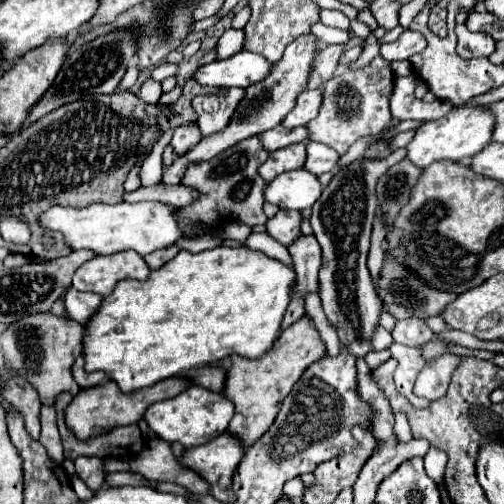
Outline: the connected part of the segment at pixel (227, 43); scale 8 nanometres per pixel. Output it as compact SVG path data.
M227 29L217 43L219 59L225 59L225 57L231 57L231 55L239 53L241 47L243 47L243 41L245 41L245 31L243 29Z

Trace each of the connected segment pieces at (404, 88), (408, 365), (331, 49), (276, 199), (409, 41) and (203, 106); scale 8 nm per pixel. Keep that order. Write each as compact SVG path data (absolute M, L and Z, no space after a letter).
M411 73L407 77L395 77L395 87L391 95L391 115L399 121L413 119L413 121L431 121L439 119L451 109L451 103L435 99L433 103L419 101L413 91L421 83L421 79Z
M393 343L391 351L395 355L395 359L399 361L397 369L395 369L395 387L415 405L415 407L425 407L427 399L419 397L413 393L413 385L417 381L417 375L423 371L425 361L419 355L417 347L407 347L401 343Z
M327 45L325 49L321 49L321 53L317 55L315 63L313 63L313 71L311 71L311 81L307 89L317 89L323 81L329 79L329 75L335 75L337 71L337 61L343 53L345 45Z
M287 171L277 175L265 189L265 199L269 203L275 203L279 209L297 209L297 211L309 211L313 203L321 197L323 185L319 179L305 171Z
M405 29L397 41L383 43L379 53L387 61L399 61L399 59L409 59L409 57L421 53L425 47L427 47L427 41L425 41L425 37L421 33Z
M235 87L227 89L225 95L197 95L197 99L193 99L193 109L199 113L197 125L201 129L201 137L223 131L243 97L245 89Z

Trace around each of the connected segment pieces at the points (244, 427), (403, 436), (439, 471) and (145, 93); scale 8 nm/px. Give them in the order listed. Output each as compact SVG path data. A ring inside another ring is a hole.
M307 313L281 333L281 337L267 355L259 359L245 359L233 355L233 365L229 369L225 385L225 395L229 395L229 399L235 405L235 417L233 423L229 423L229 431L235 433L245 447L251 447L271 427L285 395L289 395L289 391L299 381L303 371L317 359L323 359L325 355L325 341L319 337Z
M398 412L394 415L394 417L395 417L394 431L399 441L407 442L411 440L413 436L406 415L402 412Z
M429 449L425 455L425 471L435 483L443 483L445 477L445 465L447 465L447 455L441 449Z
M147 79L143 81L141 89L137 91L137 97L143 99L145 103L157 103L161 97L161 83L155 79Z

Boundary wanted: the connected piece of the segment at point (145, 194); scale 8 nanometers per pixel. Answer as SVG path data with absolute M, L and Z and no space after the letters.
M157 183L151 187L139 187L137 191L125 195L125 201L161 201L161 203L169 203L169 205L177 205L177 207L187 207L189 203L193 203L195 199L199 199L199 191L193 187L185 187L185 185L165 185L165 183Z

